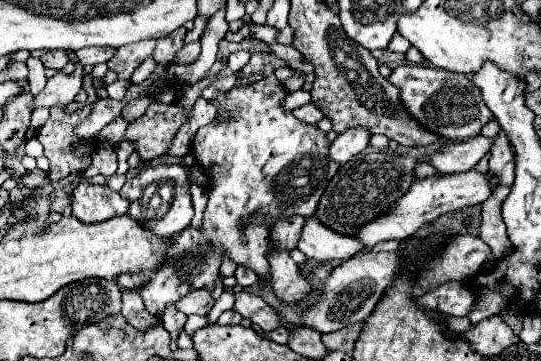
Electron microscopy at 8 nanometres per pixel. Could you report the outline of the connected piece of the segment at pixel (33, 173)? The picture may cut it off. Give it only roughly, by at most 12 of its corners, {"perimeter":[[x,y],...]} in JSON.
{"perimeter":[[40,168],[28,170],[20,176],[22,186],[38,190],[46,184]]}

